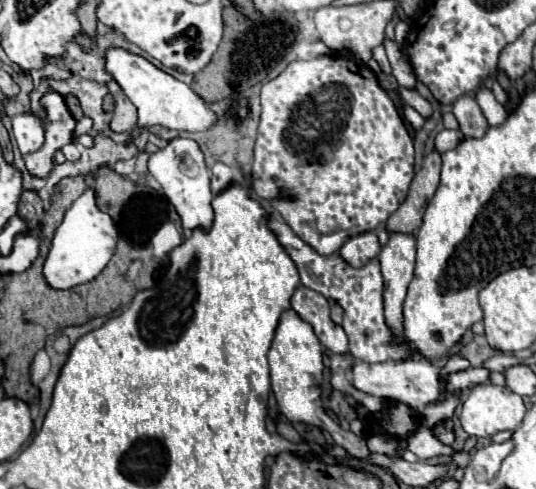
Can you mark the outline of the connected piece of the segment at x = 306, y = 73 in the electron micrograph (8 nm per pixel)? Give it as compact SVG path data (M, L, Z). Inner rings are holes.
M321 55L311 61L297 59L263 85L261 107L253 161L255 195L267 199L289 227L317 253L335 253L347 239L373 231L405 201L415 175L413 137L399 107L365 63L355 61L355 67L349 67L343 55ZM279 189L293 195L293 201L277 199Z

